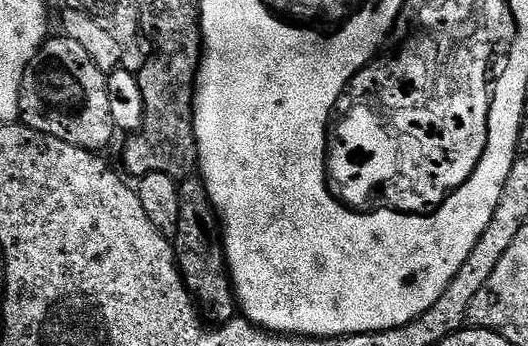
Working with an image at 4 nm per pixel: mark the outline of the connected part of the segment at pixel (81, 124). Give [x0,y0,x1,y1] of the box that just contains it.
[20,37,117,152]

